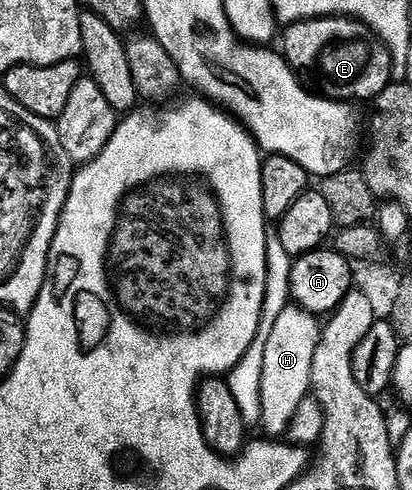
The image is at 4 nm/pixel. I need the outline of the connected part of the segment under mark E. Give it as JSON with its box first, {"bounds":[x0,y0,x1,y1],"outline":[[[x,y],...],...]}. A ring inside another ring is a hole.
{"bounds":[280,18,390,104],"outline":[[[305,18],[302,22],[289,23],[285,30],[281,35],[280,50],[286,63],[307,87],[313,88],[322,97],[347,104],[369,103],[390,85],[390,49],[369,26],[357,18]]]}

